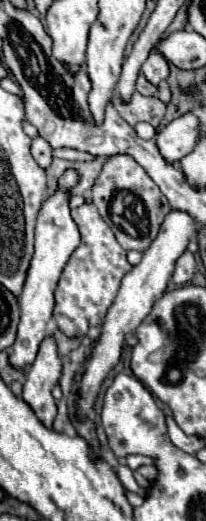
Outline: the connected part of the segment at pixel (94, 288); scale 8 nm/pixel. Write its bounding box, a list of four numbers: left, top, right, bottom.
[54,203,132,337]

